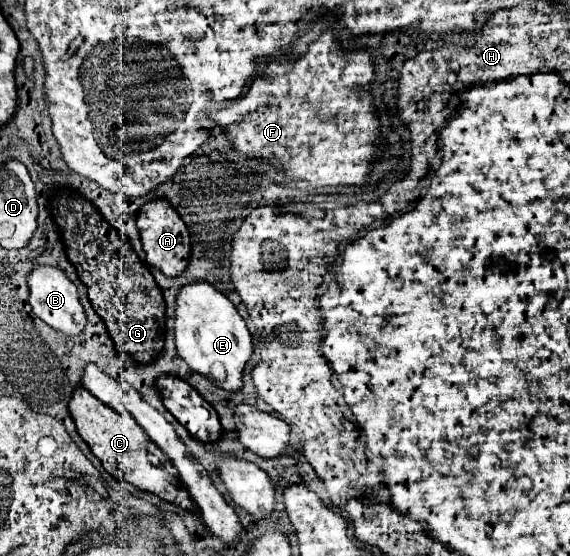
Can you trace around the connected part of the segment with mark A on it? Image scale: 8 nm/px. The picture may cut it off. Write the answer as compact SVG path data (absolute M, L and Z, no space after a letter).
M157 199L157 201L147 203L137 215L137 227L141 233L143 251L147 255L147 259L145 259L147 265L159 269L167 277L177 277L187 269L189 257L191 257L189 231L185 227L185 223L181 221L179 213L173 207L169 207L169 203L165 199Z

